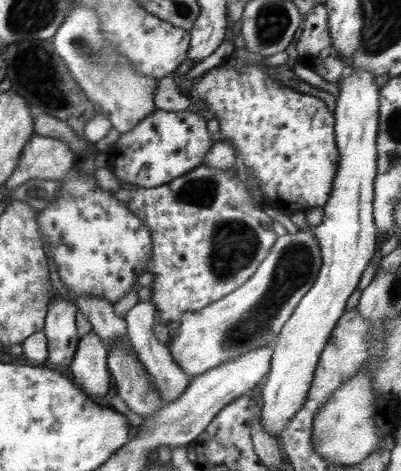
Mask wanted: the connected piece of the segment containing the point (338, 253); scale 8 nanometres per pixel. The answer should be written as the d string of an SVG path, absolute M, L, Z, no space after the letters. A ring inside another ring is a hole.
M352 71L353 75L338 81L340 94L333 113L336 147L340 162L332 180L330 196L324 204L324 218L314 233L320 244L321 268L313 287L298 302L275 340L268 380L262 389L263 407L259 419L275 436L306 402L316 362L331 339L332 330L344 314L348 297L354 293L362 272L376 253L378 229L373 216L374 181L377 173L377 147L380 116L379 87L368 71Z

